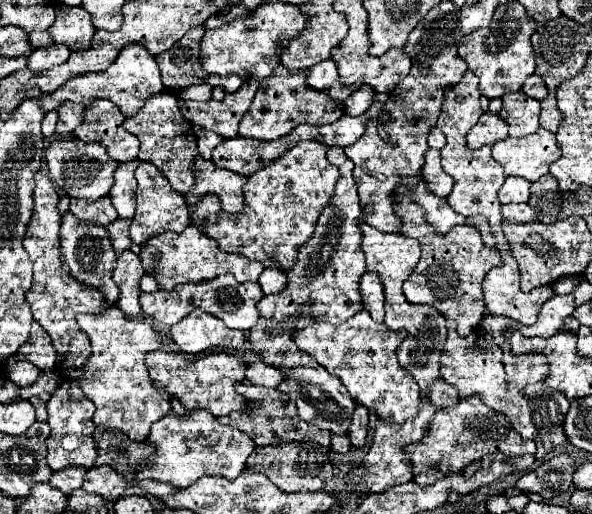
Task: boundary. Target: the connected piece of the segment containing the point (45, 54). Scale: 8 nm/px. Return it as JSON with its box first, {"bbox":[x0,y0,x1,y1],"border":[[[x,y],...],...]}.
{"bbox":[27,45,71,71],"border":[[[49,45],[49,47],[35,49],[35,51],[29,55],[27,65],[29,65],[33,71],[43,71],[43,69],[49,69],[49,67],[53,67],[53,65],[63,63],[65,59],[69,59],[69,55],[71,55],[71,49],[69,49],[69,47]]]}

